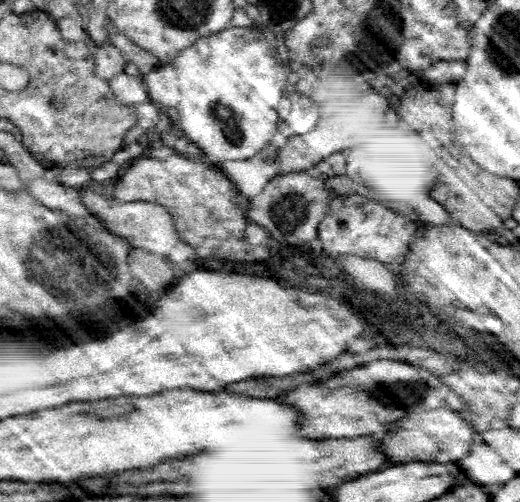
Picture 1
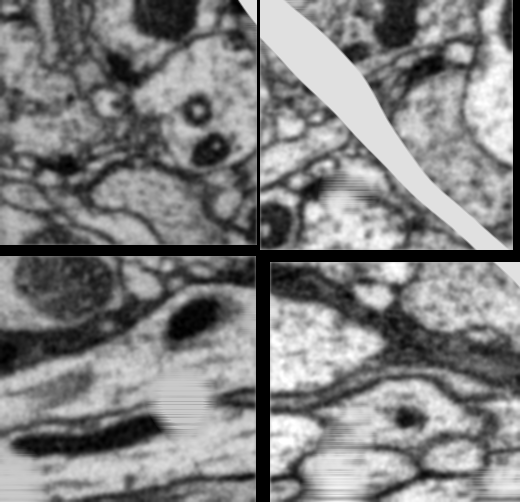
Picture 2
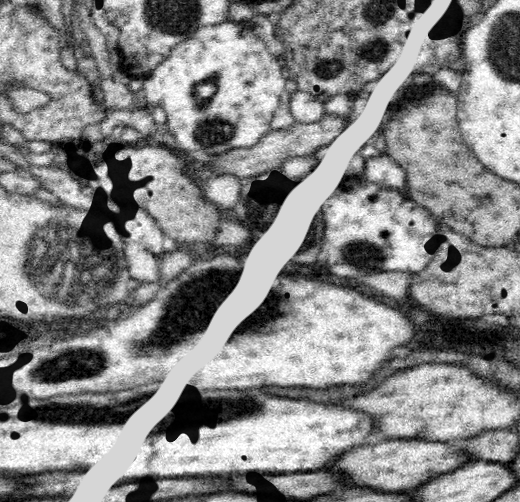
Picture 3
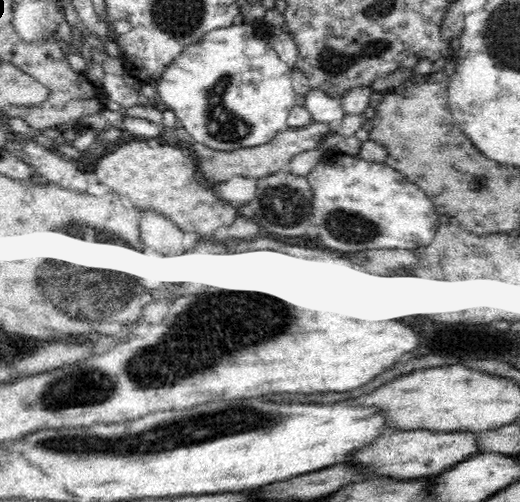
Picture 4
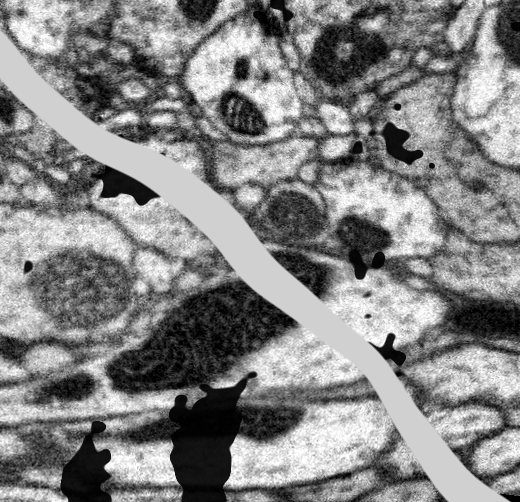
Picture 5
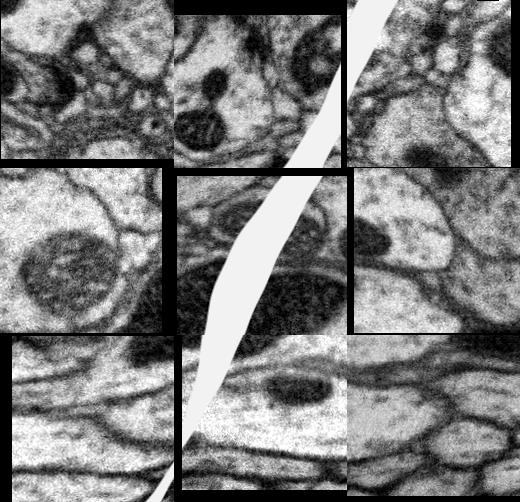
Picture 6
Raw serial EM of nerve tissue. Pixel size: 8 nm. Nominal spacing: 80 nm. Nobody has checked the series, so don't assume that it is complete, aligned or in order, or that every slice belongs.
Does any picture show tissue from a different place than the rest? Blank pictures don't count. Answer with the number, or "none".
none

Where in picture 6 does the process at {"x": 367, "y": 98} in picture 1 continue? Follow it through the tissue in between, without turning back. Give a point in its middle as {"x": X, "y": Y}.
{"x": 188, "y": 186}

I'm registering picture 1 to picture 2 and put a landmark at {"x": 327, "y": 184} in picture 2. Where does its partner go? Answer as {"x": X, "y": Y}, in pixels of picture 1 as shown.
{"x": 341, "y": 179}

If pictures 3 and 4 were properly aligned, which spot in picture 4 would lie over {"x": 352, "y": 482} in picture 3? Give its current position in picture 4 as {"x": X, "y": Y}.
{"x": 338, "y": 478}

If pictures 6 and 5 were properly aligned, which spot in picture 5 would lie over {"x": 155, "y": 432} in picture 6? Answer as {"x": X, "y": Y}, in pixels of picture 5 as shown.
{"x": 130, "y": 457}

